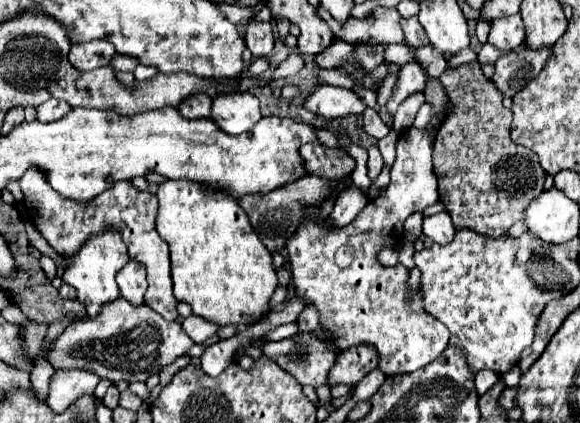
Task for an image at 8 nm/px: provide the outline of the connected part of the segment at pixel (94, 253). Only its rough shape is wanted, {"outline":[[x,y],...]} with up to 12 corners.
{"outline":[[117,229],[67,257],[63,283],[95,317],[129,261]]}

